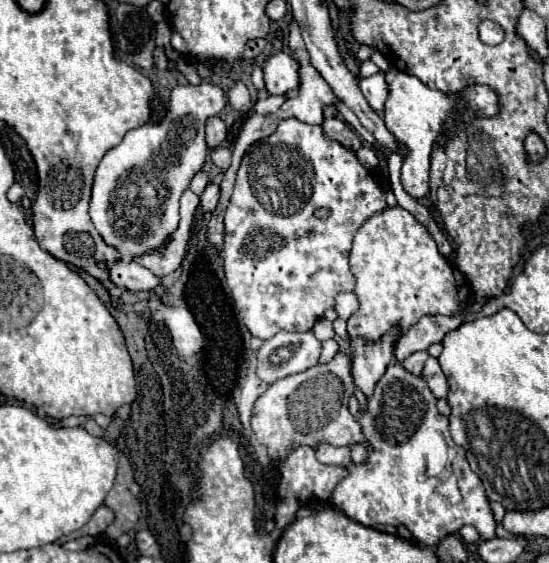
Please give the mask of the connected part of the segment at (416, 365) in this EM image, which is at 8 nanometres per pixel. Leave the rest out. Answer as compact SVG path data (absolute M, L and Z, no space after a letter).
M418 351L418 353L412 353L410 357L406 357L406 359L402 361L402 367L408 369L412 375L420 375L426 359L428 359L428 353L426 353L426 351Z

